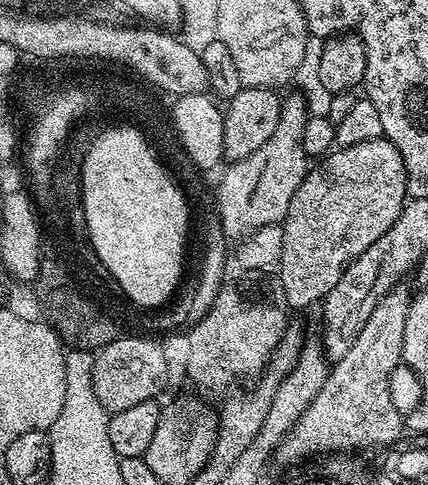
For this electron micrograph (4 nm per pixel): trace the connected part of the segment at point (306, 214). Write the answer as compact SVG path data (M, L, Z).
M385 137L368 139L368 143L356 143L335 148L307 172L306 178L296 187L292 203L288 203L286 217L280 222L284 231L282 258L278 261L276 275L282 280L284 299L291 310L317 306L340 283L340 275L355 261L400 215L408 200L406 192L406 168L400 151Z

